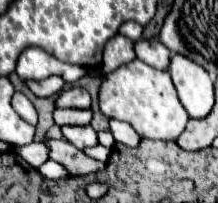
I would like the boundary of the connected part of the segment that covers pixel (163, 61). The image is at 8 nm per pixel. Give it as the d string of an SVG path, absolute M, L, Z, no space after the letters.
M157 36L149 38L149 40L137 40L133 50L135 50L137 58L149 66L155 66L161 70L165 70L169 66L171 50L167 50L167 46Z

